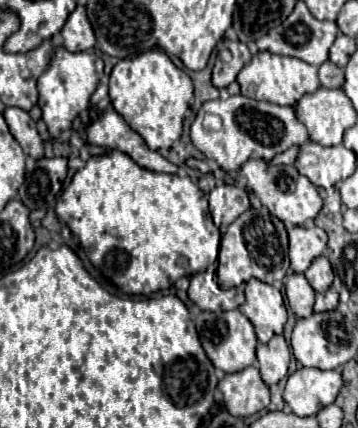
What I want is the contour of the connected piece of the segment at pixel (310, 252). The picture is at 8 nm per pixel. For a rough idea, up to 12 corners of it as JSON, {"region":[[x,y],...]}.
{"region":[[290,227],[290,267],[304,273],[326,249],[326,231]]}

